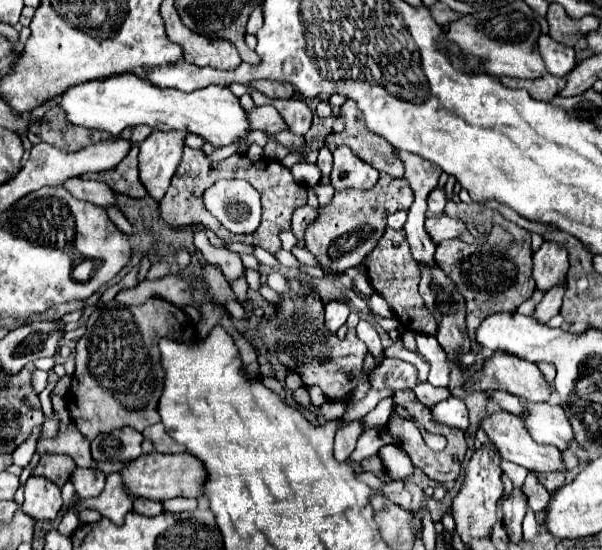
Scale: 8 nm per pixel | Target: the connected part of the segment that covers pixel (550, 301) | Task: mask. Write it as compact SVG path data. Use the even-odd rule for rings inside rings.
M563 282L563 284L559 284L559 288L551 288L551 290L543 296L543 300L541 300L541 302L537 304L537 308L535 308L537 320L549 322L555 314L559 314L559 308L561 308L561 300L563 300L565 290L567 290L567 284Z

